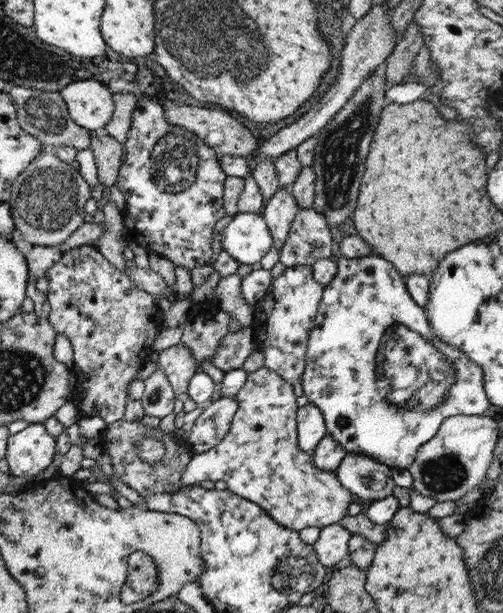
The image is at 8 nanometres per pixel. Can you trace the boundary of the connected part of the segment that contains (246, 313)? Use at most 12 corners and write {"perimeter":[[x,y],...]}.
{"perimeter":[[221,277],[215,302],[241,326],[254,323],[253,306],[240,293],[241,277]]}

